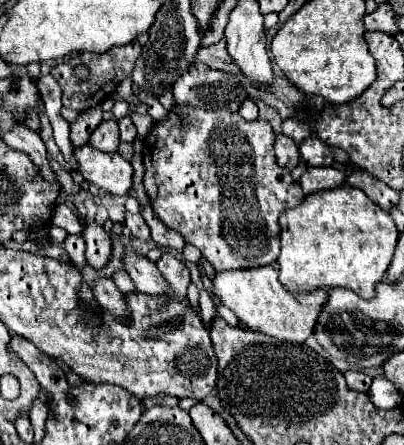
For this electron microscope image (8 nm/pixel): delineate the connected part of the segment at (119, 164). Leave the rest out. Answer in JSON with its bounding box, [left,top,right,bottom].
[74,145,132,195]

